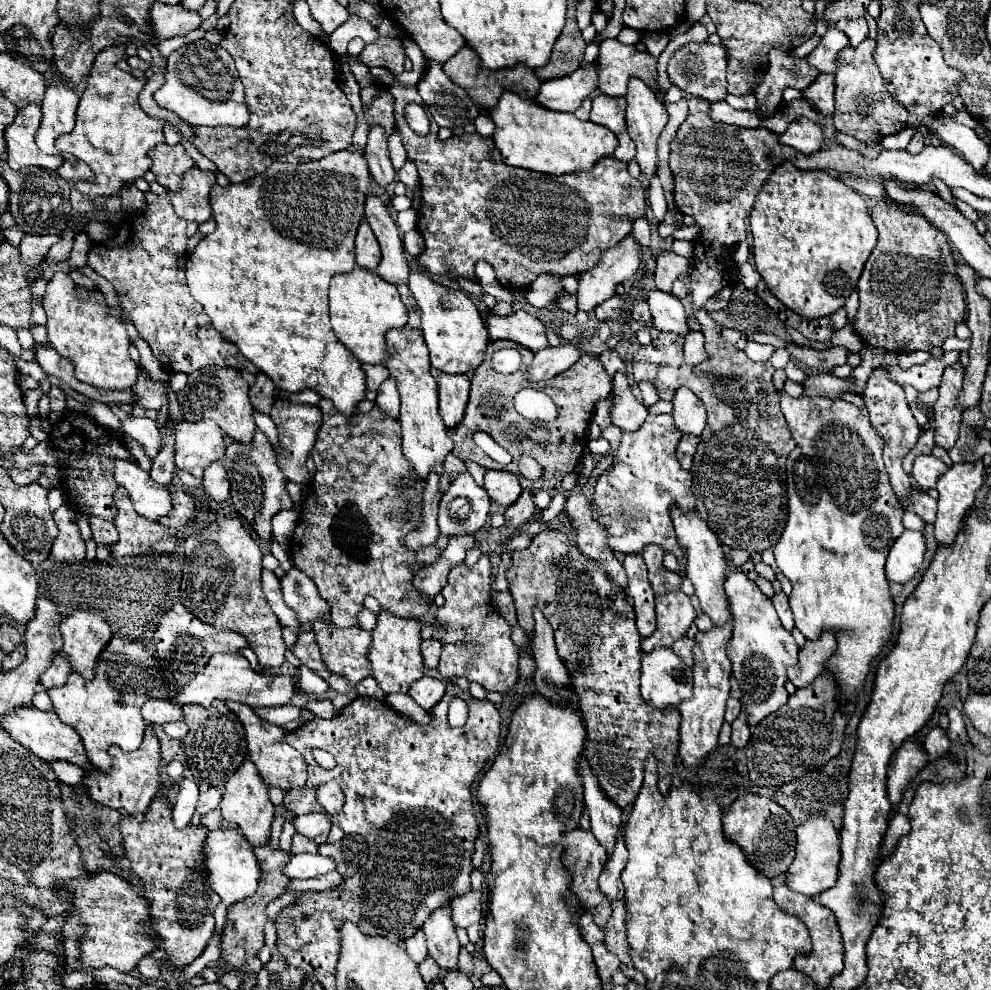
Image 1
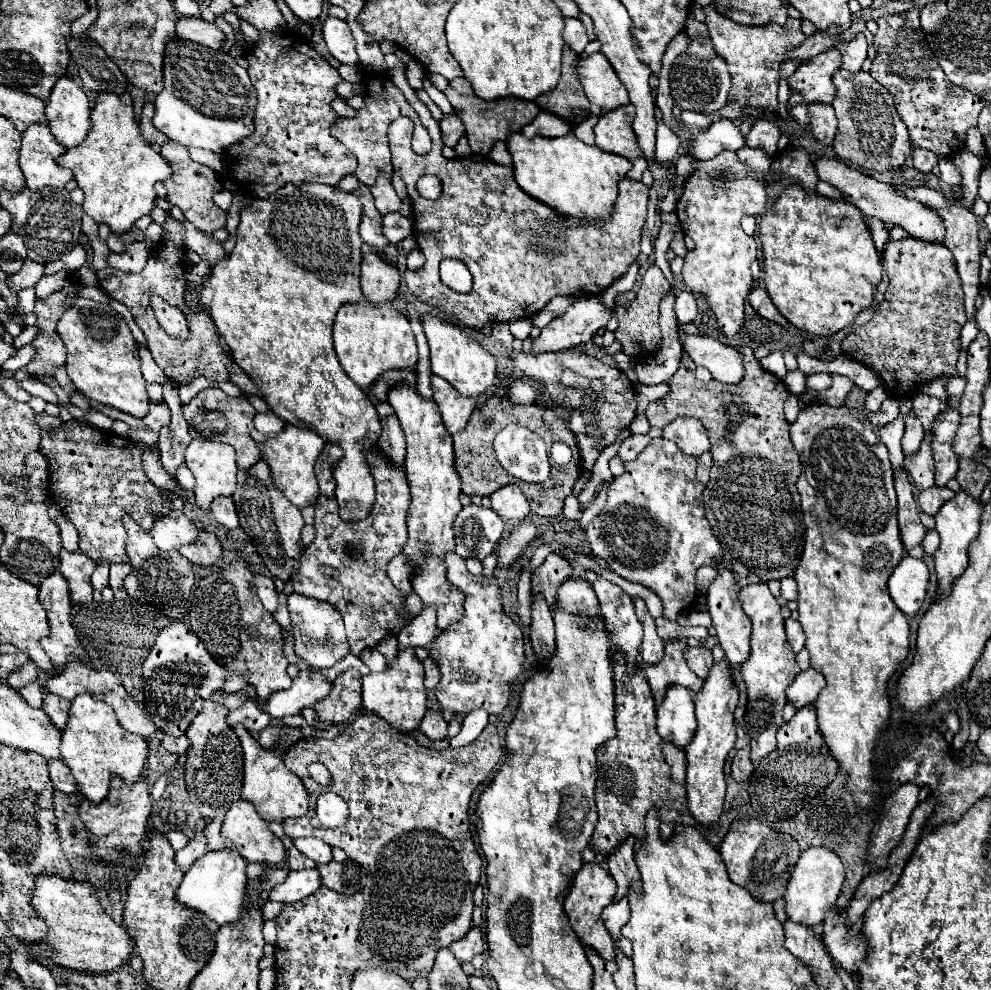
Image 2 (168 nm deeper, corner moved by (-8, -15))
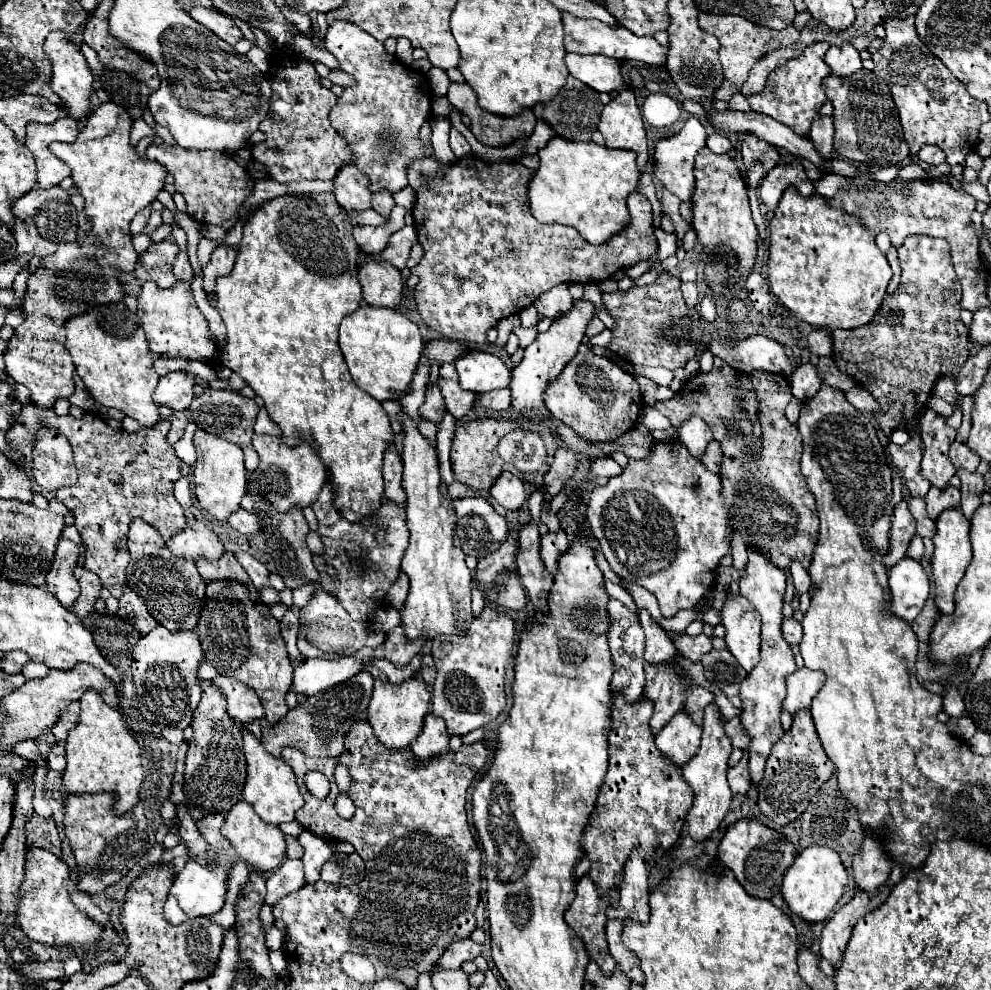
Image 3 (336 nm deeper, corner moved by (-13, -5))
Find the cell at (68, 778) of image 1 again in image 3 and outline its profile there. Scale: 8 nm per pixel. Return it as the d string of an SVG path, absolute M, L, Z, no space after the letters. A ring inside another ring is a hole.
M56 742L56 744L52 746L52 750L48 752L48 758L46 758L46 764L48 764L48 768L52 768L52 770L56 770L56 772L64 772L64 768L66 768L64 744Z

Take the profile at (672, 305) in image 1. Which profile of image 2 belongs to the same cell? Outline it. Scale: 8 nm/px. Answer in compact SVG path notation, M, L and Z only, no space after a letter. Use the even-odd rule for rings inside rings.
M681 326L677 328L677 334L683 350L691 356L691 360L699 366L705 366L715 380L735 384L743 378L743 362L737 348L725 346L709 336L687 334L681 330Z

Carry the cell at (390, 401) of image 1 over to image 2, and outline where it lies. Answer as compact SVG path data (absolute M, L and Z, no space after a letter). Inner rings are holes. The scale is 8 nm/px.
M391 414L391 416L381 418L381 426L383 426L383 434L379 438L381 450L395 464L403 464L403 460L405 460L405 436L401 432L401 426L397 424L397 416Z

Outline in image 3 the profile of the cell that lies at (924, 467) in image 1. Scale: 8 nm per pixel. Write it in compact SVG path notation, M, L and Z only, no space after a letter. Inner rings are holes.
M932 486L924 500L926 500L926 506L928 506L930 520L936 520L944 510L960 506L960 490L954 488L954 486L948 486L946 490L938 490L938 488Z

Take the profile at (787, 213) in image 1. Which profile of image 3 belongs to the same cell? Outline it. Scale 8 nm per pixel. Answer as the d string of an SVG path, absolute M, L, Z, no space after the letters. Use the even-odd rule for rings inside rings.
M794 188L786 190L780 198L780 204L774 212L770 224L770 260L768 260L768 284L776 298L790 310L794 316L814 328L860 328L868 324L878 312L886 286L892 278L890 264L886 256L874 244L874 238L866 228L852 218L850 214L830 208L826 198L814 194L804 198L796 194Z

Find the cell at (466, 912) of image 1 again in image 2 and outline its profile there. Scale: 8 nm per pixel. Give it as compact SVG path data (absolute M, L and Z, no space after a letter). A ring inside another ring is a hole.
M473 926L461 940L453 942L449 946L449 950L461 960L461 962L469 962L475 954L483 952L483 932L479 926Z

